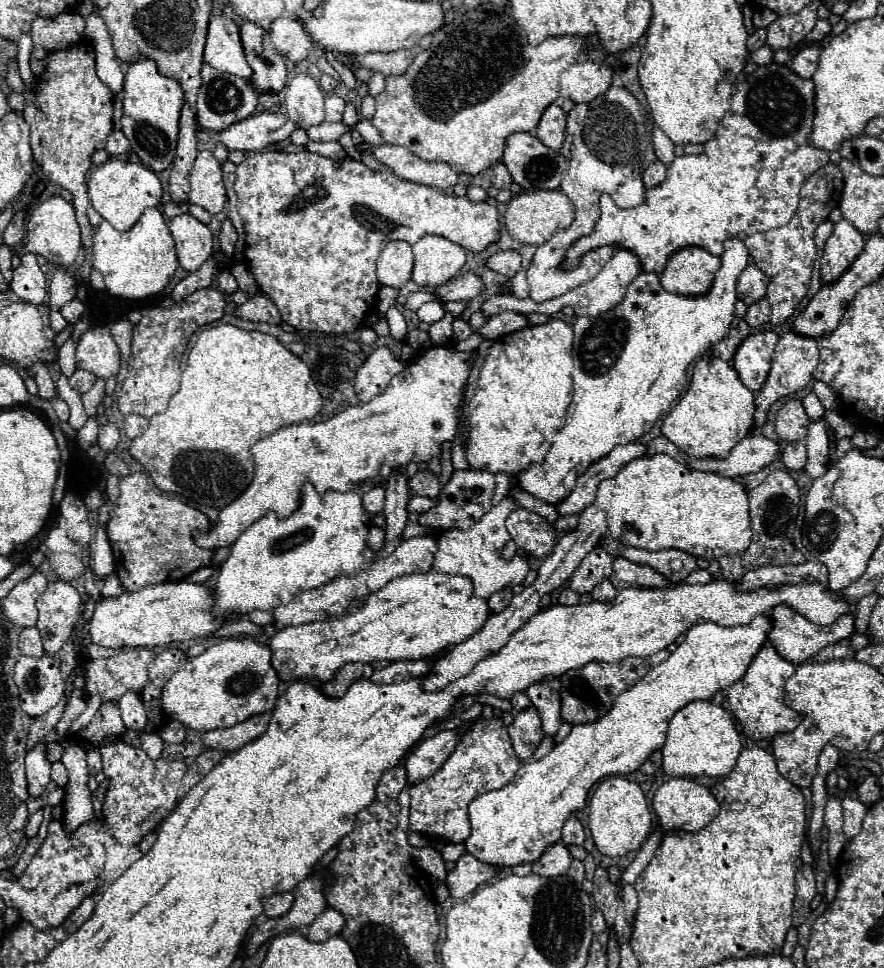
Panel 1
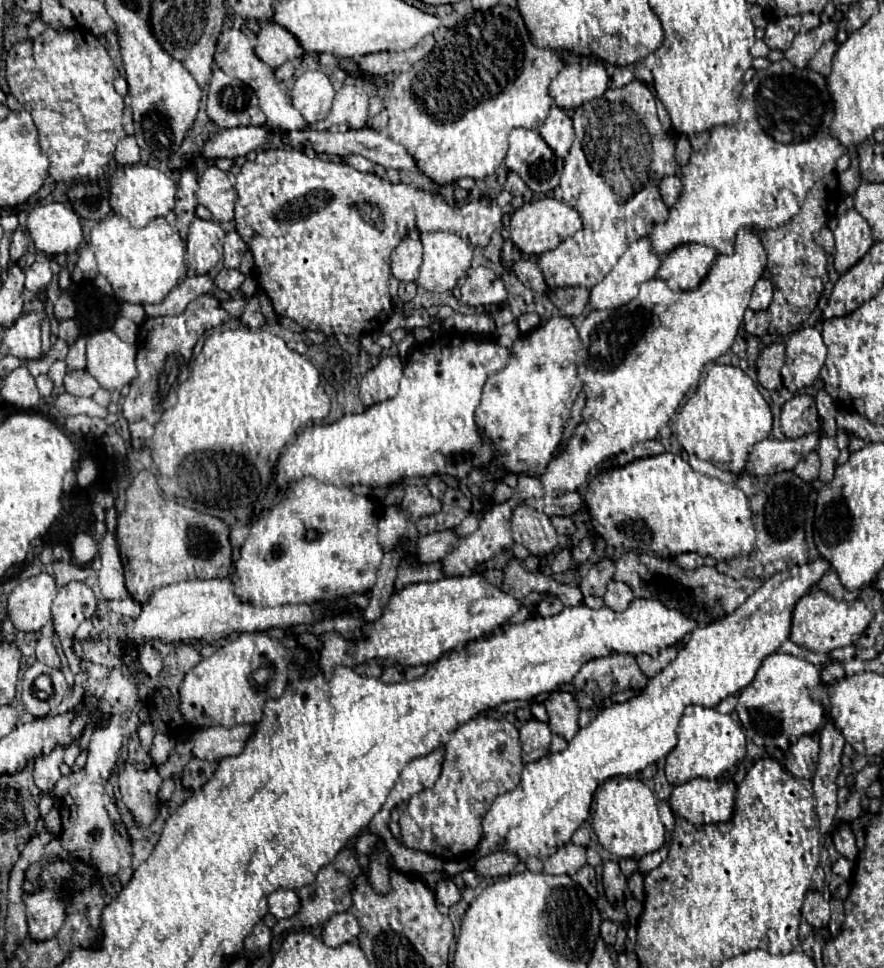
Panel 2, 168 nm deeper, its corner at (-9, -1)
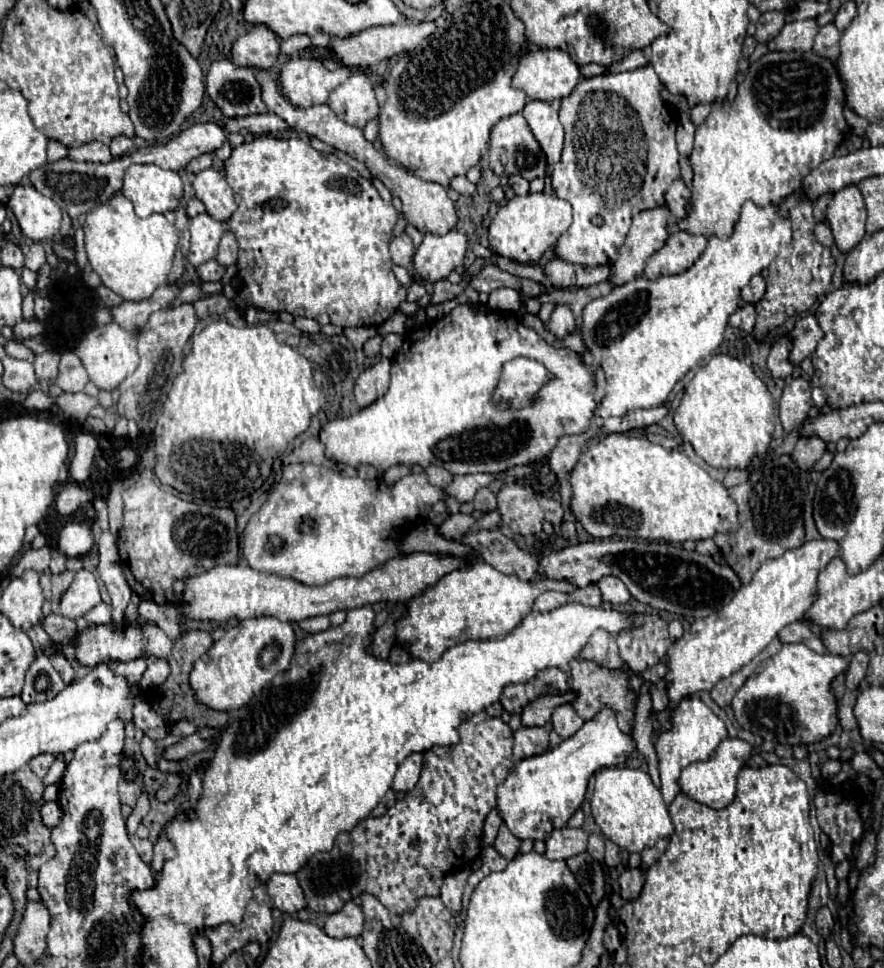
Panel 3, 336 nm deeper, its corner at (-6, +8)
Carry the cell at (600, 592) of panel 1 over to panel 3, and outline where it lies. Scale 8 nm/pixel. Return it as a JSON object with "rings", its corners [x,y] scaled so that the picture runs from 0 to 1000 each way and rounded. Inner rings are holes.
{"rings":[[[683,596],[674,604],[676,604],[679,613],[681,613],[681,621],[683,623],[704,625],[715,617],[713,611],[706,606],[706,602],[701,598],[697,598],[697,596]]]}

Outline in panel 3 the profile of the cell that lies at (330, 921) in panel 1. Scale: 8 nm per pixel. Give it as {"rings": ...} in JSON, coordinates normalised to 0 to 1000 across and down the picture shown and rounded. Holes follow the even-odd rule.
{"rings":[[[394,931],[385,941],[371,945],[369,954],[367,954],[367,962],[373,968],[405,968],[412,956],[412,947],[410,947],[410,939],[400,933]]]}

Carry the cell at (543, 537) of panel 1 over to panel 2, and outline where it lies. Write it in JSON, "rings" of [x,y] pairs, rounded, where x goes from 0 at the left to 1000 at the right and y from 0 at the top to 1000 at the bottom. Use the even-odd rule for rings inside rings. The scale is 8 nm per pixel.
{"rings":[[[587,521],[580,527],[578,543],[583,550],[587,550],[589,562],[605,574],[623,572],[632,564],[632,554],[621,537],[619,531],[607,529],[601,523]]]}

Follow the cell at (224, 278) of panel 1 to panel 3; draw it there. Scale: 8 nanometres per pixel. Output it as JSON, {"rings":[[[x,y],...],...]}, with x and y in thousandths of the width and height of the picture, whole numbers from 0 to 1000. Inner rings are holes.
{"rings":[[[238,268],[235,272],[229,272],[224,276],[224,284],[229,290],[249,290],[256,282],[256,276],[249,274],[244,268]]]}

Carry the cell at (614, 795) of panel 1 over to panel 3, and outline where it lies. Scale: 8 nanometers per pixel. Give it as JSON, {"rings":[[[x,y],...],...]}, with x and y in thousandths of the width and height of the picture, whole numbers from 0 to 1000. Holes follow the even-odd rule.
{"rings":[[[708,791],[679,794],[673,801],[672,823],[667,832],[670,844],[683,865],[713,881],[724,881],[731,875],[738,875],[744,867],[758,865],[762,858],[747,817],[740,813],[735,801],[725,794]]]}

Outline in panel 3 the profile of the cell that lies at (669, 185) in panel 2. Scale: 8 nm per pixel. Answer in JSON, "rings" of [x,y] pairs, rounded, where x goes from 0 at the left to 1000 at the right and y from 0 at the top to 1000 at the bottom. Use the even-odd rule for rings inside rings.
{"rings":[[[765,185],[756,197],[753,197],[753,214],[758,216],[758,220],[769,226],[776,220],[776,208],[781,204],[781,195],[776,193],[776,189],[771,185]]]}

